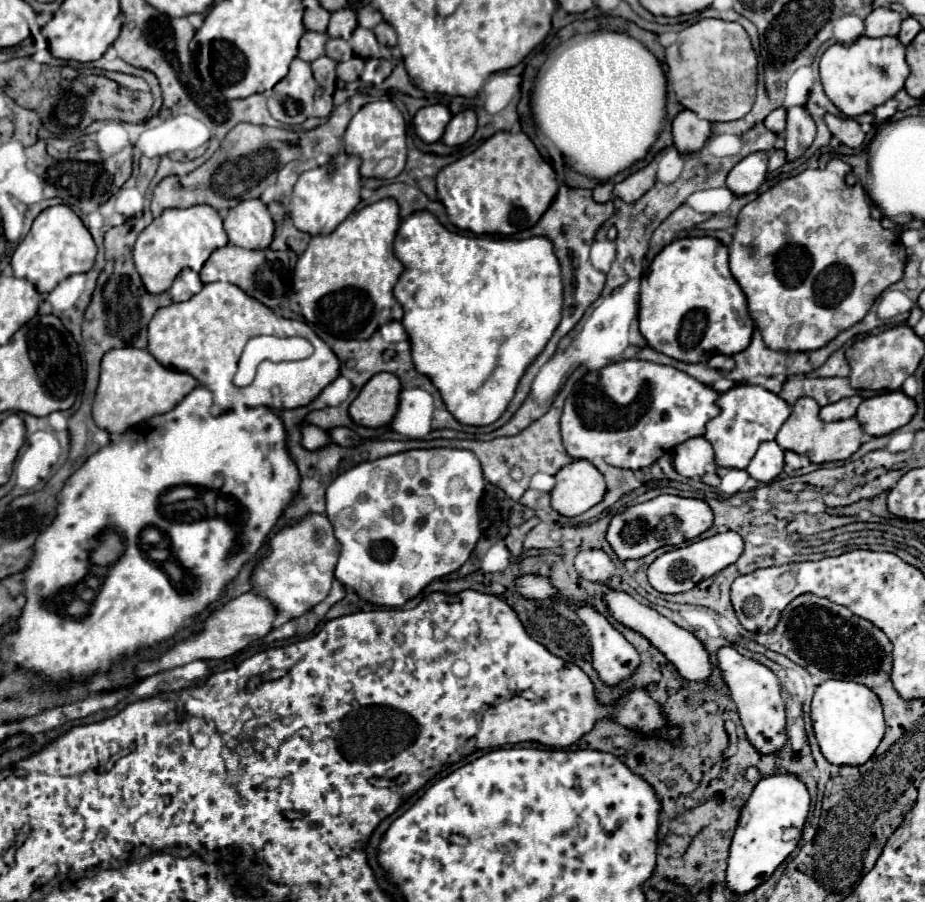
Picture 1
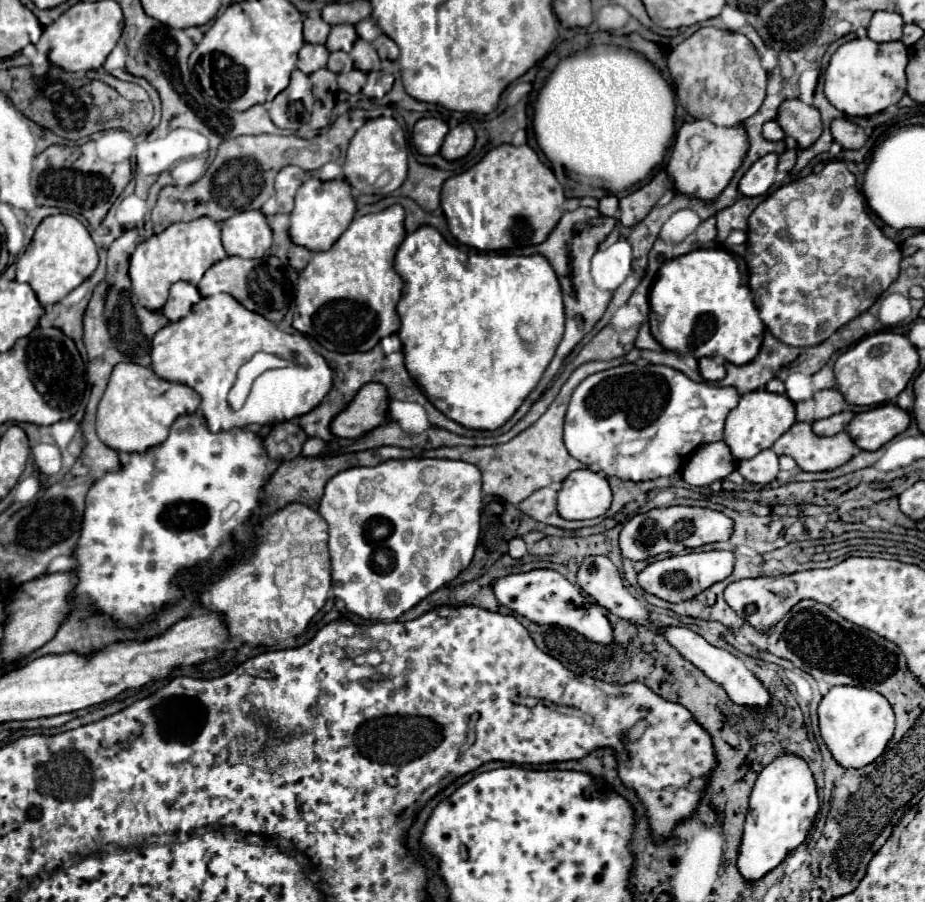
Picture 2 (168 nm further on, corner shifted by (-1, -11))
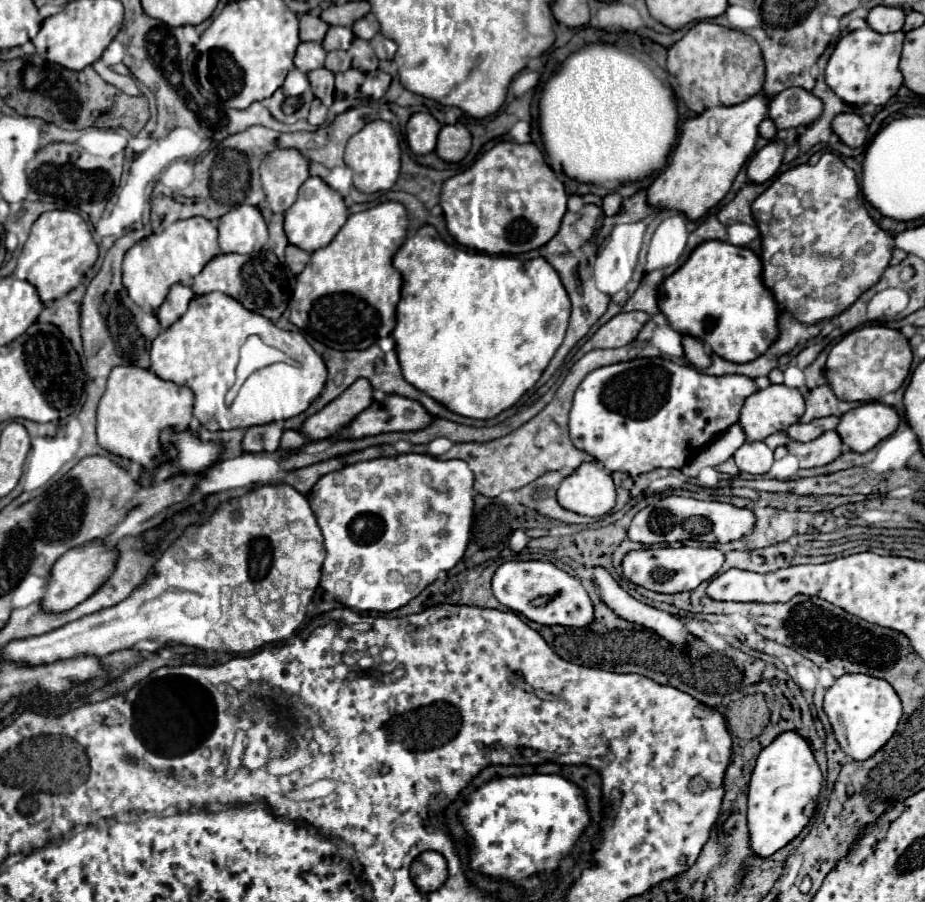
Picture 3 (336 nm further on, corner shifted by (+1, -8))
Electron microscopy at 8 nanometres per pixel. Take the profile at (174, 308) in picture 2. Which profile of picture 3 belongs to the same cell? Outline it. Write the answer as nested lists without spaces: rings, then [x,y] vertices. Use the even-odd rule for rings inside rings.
[[[173,285],[167,299],[163,301],[163,305],[157,309],[157,319],[161,323],[163,329],[171,327],[185,311],[189,301],[195,297],[195,293],[191,291],[191,287],[185,285]]]

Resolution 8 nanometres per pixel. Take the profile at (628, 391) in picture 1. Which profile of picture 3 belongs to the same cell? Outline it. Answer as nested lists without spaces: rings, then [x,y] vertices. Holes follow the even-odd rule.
[[[633,359],[591,371],[575,391],[569,413],[571,441],[577,449],[593,455],[607,471],[623,471],[631,477],[657,467],[681,469],[695,451],[737,423],[741,407],[749,395],[759,391],[755,379],[745,375],[707,375],[693,367],[677,365],[669,359]]]

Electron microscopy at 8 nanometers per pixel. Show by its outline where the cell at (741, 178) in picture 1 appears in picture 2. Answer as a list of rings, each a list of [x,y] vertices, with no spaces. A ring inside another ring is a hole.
[[[765,154],[759,158],[739,180],[739,192],[743,196],[763,196],[773,184],[777,168],[777,154]]]

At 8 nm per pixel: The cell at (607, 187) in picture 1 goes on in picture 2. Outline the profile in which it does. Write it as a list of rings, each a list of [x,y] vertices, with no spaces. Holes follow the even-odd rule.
[[[609,194],[609,196],[605,196],[605,198],[599,200],[599,212],[601,212],[603,216],[615,216],[615,214],[617,214],[617,204],[619,204],[617,196]]]

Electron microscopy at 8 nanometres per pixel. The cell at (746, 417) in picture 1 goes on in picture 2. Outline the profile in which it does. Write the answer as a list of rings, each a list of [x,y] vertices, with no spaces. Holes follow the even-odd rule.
[[[757,390],[743,394],[739,404],[729,412],[725,422],[723,442],[729,446],[737,462],[757,456],[761,450],[771,448],[779,436],[783,436],[795,424],[795,408],[787,396],[771,394],[767,390]]]

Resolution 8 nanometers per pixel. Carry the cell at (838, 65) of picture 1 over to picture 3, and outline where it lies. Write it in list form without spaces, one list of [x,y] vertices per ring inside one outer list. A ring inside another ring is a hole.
[[[871,27],[847,33],[845,37],[839,39],[839,43],[835,45],[835,51],[827,63],[825,83],[835,91],[837,97],[841,97],[849,105],[863,105],[863,103],[885,105],[899,91],[899,87],[903,83],[903,75],[899,71],[899,55],[901,55],[901,47],[903,47],[903,37],[905,37],[903,31],[881,35],[881,33],[873,31]]]

